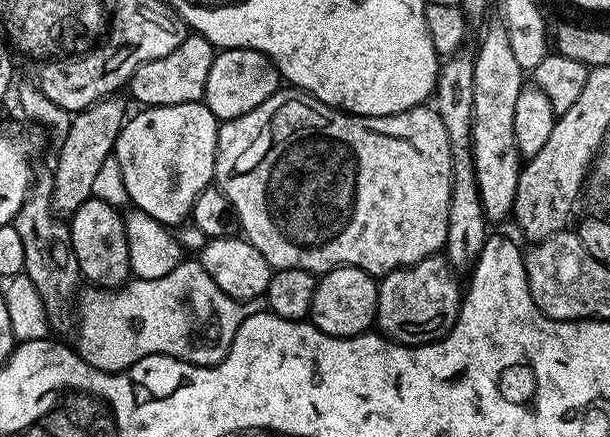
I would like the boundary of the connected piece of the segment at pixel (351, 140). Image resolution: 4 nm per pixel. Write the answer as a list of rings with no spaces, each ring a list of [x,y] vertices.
[[[284,87],[277,91],[274,95],[270,95],[270,99],[266,99],[266,103],[262,103],[258,107],[254,107],[254,111],[250,111],[246,115],[242,115],[238,119],[230,119],[220,125],[218,131],[218,151],[216,152],[216,176],[214,178],[215,188],[228,200],[231,212],[236,212],[236,217],[240,220],[239,232],[245,241],[253,244],[254,247],[262,253],[263,258],[268,264],[272,265],[273,270],[278,269],[305,269],[317,275],[323,275],[329,269],[334,269],[338,265],[353,265],[362,271],[372,274],[373,277],[379,279],[384,277],[390,271],[401,269],[407,265],[418,263],[427,257],[437,256],[447,246],[448,243],[448,212],[450,211],[450,199],[452,198],[452,156],[450,155],[450,135],[446,135],[446,127],[442,124],[442,119],[438,116],[435,108],[429,107],[427,104],[416,105],[412,109],[407,109],[401,113],[394,115],[386,115],[385,117],[358,117],[354,113],[346,113],[343,109],[331,109],[326,103],[322,103],[316,97],[311,97],[309,93],[303,93],[301,89],[295,87]]]

